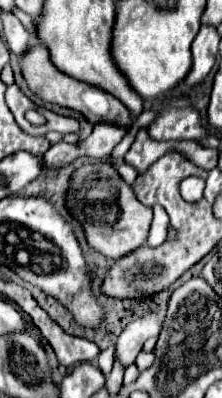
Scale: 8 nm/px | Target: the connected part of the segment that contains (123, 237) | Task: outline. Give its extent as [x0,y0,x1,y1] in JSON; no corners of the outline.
[64,160,152,260]

